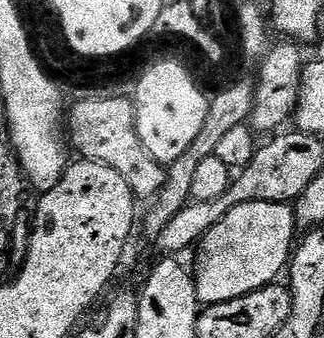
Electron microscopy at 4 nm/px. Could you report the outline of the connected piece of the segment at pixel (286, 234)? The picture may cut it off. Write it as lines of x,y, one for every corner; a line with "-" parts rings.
244,203
223,221
216,223
199,244
201,256
197,259
197,271
195,267
195,278
197,280
197,297
202,304
222,303
231,301
235,297
243,297
247,293
257,291
260,287
270,286
277,274
286,270
290,254
295,246
295,211
288,203

